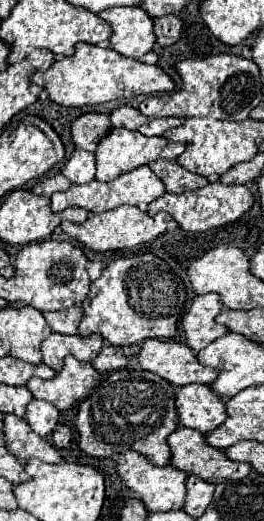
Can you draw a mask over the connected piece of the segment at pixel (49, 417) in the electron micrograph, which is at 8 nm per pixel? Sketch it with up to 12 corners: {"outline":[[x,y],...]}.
{"outline":[[45,400],[27,406],[25,420],[39,436],[49,436],[59,410]]}

